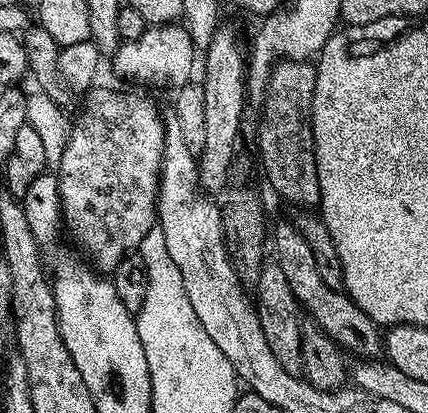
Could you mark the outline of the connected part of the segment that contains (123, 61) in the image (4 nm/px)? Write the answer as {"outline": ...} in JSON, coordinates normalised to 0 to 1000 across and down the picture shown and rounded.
{"outline":[[[357,58],[325,87],[325,97],[285,99],[273,123],[259,133],[264,169],[283,189],[332,199],[339,208],[369,208],[376,218],[402,220],[444,206],[451,179],[451,148],[465,140],[463,123],[442,94],[430,61]]]}

